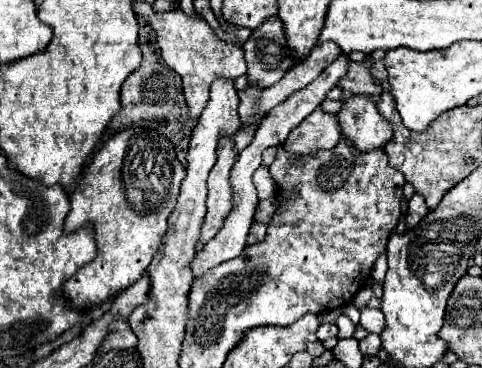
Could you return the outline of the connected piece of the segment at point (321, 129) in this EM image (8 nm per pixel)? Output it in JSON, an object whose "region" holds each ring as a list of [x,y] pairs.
{"region":[[[316,108],[308,118],[304,118],[282,144],[286,152],[292,152],[296,158],[314,156],[318,150],[336,148],[340,142],[340,124],[338,116]]]}

